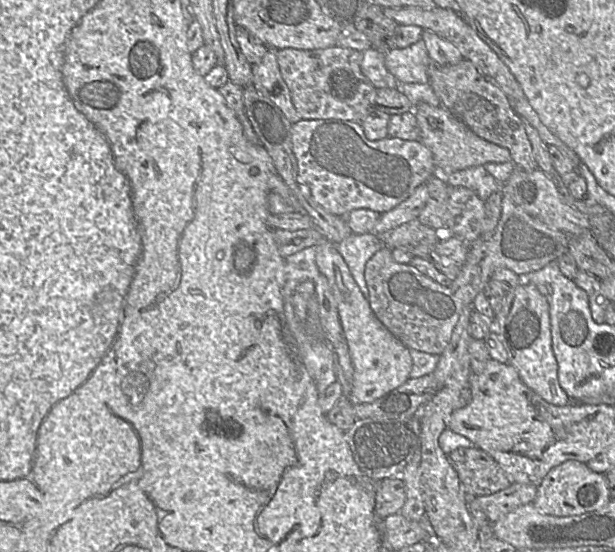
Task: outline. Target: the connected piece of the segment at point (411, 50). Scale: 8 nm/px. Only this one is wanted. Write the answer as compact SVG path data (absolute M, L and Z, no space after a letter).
M422 40L406 48L390 49L384 57L385 67L398 83L429 83L430 58Z

